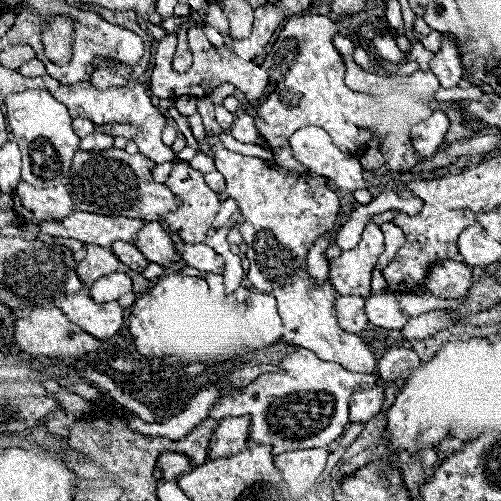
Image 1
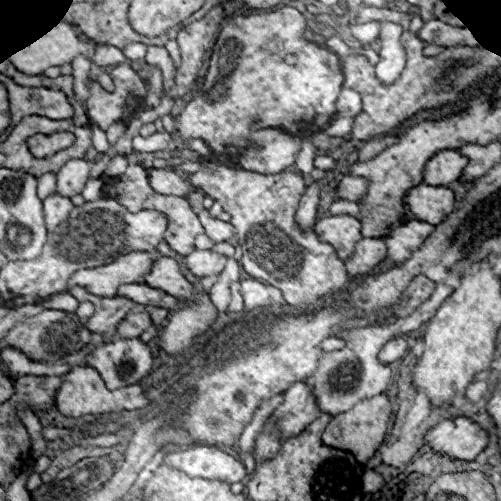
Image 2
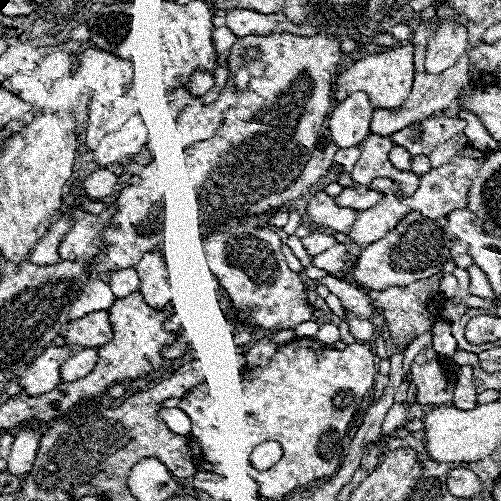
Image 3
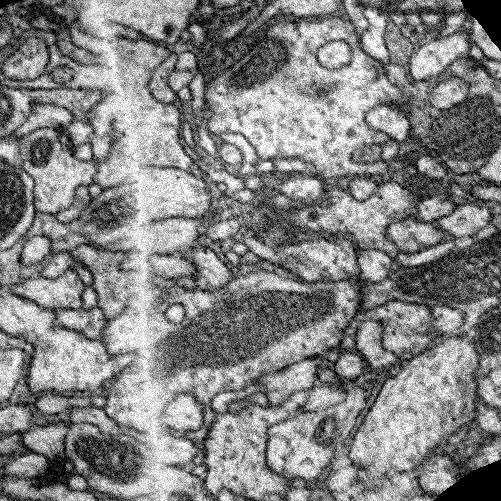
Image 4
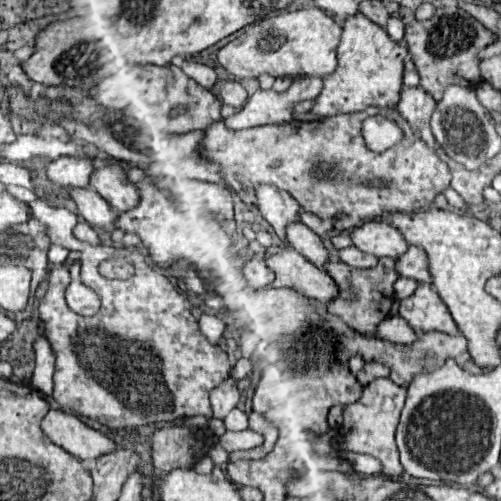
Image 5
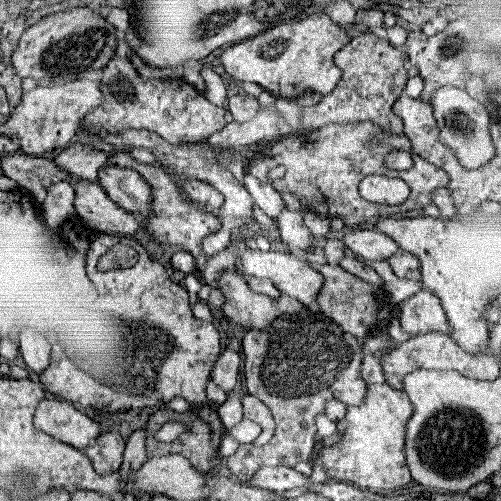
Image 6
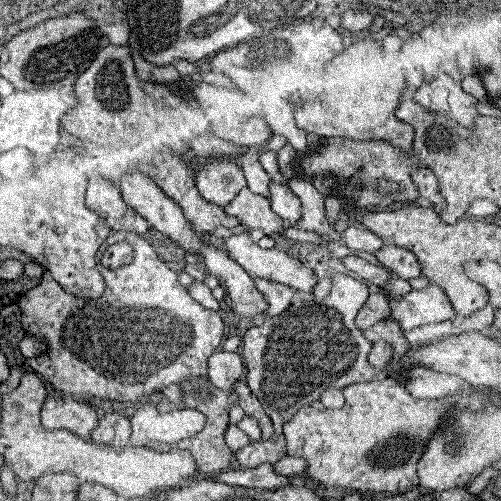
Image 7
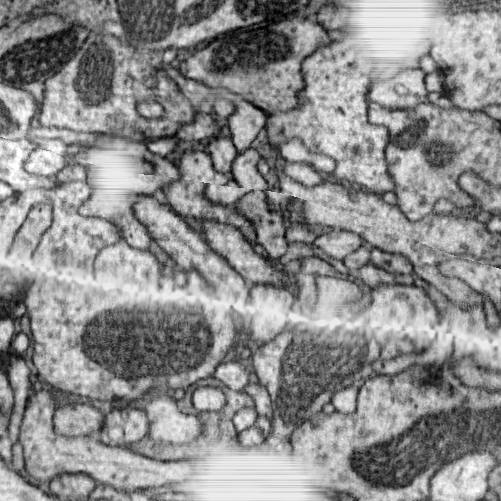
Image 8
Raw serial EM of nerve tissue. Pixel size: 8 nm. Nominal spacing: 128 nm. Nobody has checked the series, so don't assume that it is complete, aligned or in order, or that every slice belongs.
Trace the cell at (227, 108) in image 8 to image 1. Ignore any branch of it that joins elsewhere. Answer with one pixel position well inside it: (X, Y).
(363, 405)

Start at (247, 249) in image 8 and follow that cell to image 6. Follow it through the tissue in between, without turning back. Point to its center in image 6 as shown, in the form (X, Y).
(294, 278)

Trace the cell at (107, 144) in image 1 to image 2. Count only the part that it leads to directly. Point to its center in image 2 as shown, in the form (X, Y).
(57, 208)

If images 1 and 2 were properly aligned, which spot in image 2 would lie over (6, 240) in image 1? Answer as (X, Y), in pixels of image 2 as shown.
(7, 323)

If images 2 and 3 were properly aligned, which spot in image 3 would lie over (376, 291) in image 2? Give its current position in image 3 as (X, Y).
(117, 238)

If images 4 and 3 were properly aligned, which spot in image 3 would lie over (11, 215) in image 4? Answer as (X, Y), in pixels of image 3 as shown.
(482, 196)

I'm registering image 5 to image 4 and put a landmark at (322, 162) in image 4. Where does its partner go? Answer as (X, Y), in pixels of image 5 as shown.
(150, 291)

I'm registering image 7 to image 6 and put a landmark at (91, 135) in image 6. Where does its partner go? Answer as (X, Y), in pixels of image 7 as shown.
(86, 139)

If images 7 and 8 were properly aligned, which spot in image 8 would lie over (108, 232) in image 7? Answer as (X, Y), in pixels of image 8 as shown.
(106, 236)

